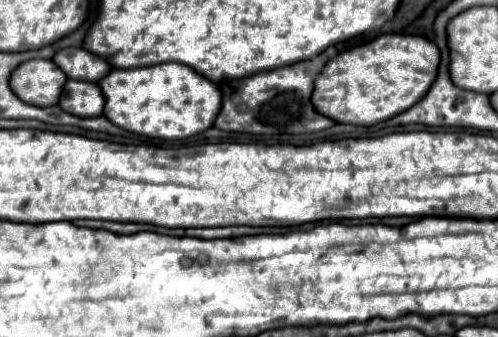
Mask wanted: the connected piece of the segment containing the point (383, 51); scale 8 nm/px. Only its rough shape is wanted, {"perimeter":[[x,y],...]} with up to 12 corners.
{"perimeter":[[402,33],[326,63],[312,103],[376,125],[430,89],[440,51]]}

